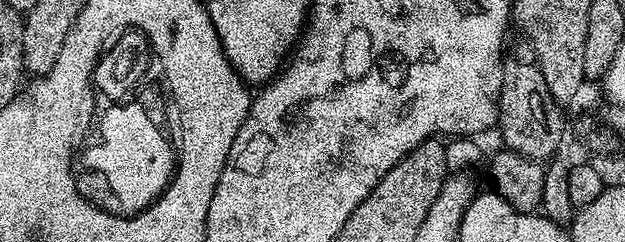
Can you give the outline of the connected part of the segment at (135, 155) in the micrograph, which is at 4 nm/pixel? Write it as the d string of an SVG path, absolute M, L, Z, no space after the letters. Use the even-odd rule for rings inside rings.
M114 106L112 112L104 114L104 128L94 137L88 164L96 164L96 168L112 180L116 192L87 192L86 199L111 216L135 216L160 197L156 188L160 188L164 176L168 176L168 144L156 136L154 122L146 112L140 112L140 108ZM148 180L152 180L152 184L148 184ZM144 184L148 184L152 192L144 192Z

